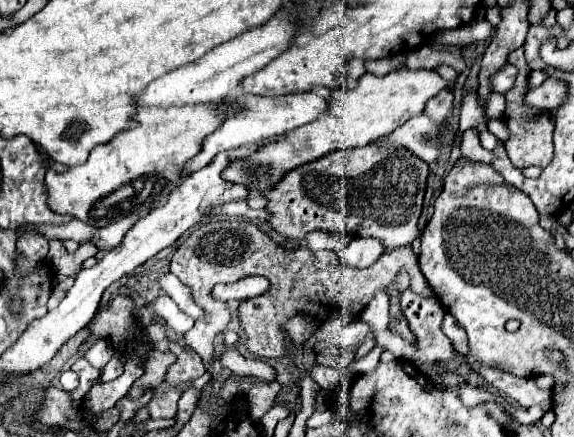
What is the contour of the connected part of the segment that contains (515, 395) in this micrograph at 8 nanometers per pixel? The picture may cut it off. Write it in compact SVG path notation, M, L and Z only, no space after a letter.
M477 365L475 369L483 379L493 385L501 395L505 395L509 401L513 401L519 407L531 407L531 405L549 405L551 401L551 391L549 389L539 389L533 381L533 377L515 377L511 373L493 369L493 367L481 367Z

